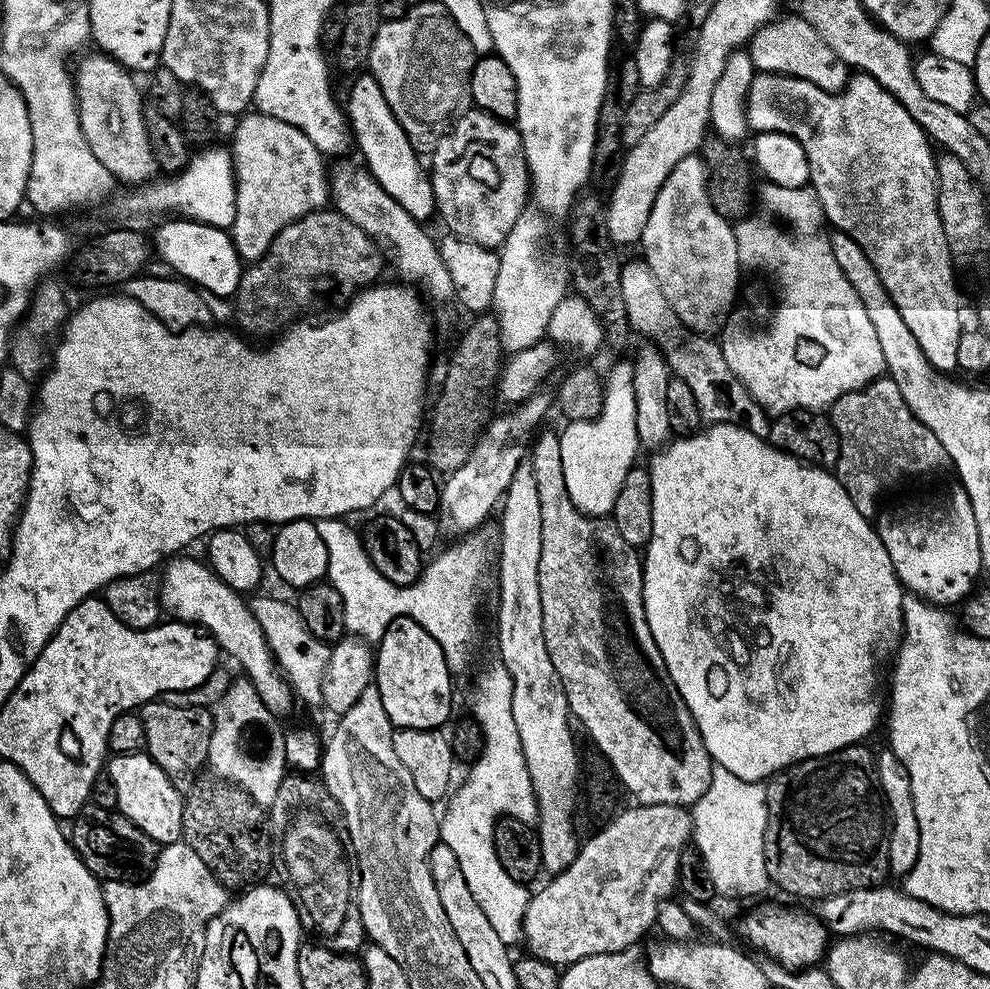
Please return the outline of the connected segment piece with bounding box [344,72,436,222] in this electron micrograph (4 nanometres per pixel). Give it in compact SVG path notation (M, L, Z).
M369 72L359 73L348 94L347 102L344 102L344 114L348 128L352 130L357 148L360 150L366 164L367 172L375 179L387 194L392 196L404 210L408 211L415 220L426 222L431 215L436 212L436 199L433 197L433 186L427 169L420 162L420 154L413 150L410 140L406 137L406 132L402 130L401 124L394 118L393 111L390 110L386 96L378 86L378 82Z

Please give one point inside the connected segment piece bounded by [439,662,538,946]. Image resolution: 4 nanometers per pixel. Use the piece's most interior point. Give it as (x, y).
(498, 785)

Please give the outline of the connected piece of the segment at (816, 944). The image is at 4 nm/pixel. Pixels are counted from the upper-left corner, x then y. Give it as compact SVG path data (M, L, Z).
M764 904L761 908L750 909L740 920L740 936L749 944L749 949L757 948L768 955L769 961L791 970L819 965L825 959L830 944L830 933L819 916L811 911L808 913L799 912L796 908L779 908L776 904Z

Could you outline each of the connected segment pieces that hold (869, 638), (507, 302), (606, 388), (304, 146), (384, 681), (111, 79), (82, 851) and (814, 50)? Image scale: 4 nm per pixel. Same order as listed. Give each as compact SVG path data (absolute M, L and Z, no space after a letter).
M713 424L691 436L673 439L651 458L654 530L642 556L646 622L650 622L650 634L654 634L658 650L662 650L678 694L682 694L696 719L696 729L702 734L713 765L730 770L730 774L746 782L764 782L800 760L867 741L864 739L882 720L876 683L880 680L880 663L900 647L904 634L902 598L906 595L869 517L858 514L858 506L850 502L850 494L829 469L803 464L798 458L779 452L767 439L756 437L739 424Z
M529 206L518 214L514 230L506 234L498 249L498 278L495 287L491 311L498 322L499 342L509 355L526 348L534 347L547 335L550 316L556 304L562 302L569 291L567 275L560 274L557 266L548 257L544 249L544 239L548 236L549 217L539 208Z
M616 364L609 370L603 381L604 401L600 413L593 420L574 420L565 423L560 432L562 446L562 478L566 478L566 490L570 494L570 502L582 514L587 516L607 517L611 513L614 502L618 502L618 490L622 490L622 482L626 474L637 463L636 451L641 451L638 430L635 429L635 398L632 389L633 365Z
M252 110L241 115L235 124L230 151L232 170L236 173L236 213L230 235L241 261L251 262L266 254L278 230L306 214L321 211L329 203L330 176L326 170L324 173L325 157L316 149L314 142L310 142L310 138L306 138L302 130L290 126L290 122L282 122L278 118L270 118L266 114Z
M399 616L387 624L382 638L374 648L374 687L378 690L378 694L382 694L382 707L386 709L386 718L390 718L393 729L443 729L445 727L443 724L447 725L453 719L451 671L453 672L453 669L442 646L438 646L434 637L414 618Z
M99 50L93 53L93 56L81 55L74 64L76 105L82 134L86 134L86 142L94 158L106 166L113 181L120 183L121 180L131 186L143 186L157 175L158 167L143 118L141 85L139 88L132 81L135 80L133 73L122 67L117 60L110 59Z
M89 803L77 813L70 825L70 843L73 850L101 882L139 881L147 877L156 864L156 859L160 857L161 845L154 838L150 838L150 834L134 826L134 822L130 822L130 818L126 818L118 810L100 809L96 804Z
M799 15L792 16L780 16L764 24L750 39L748 51L757 71L802 78L827 92L840 92L850 79L848 66L826 45L808 22Z

